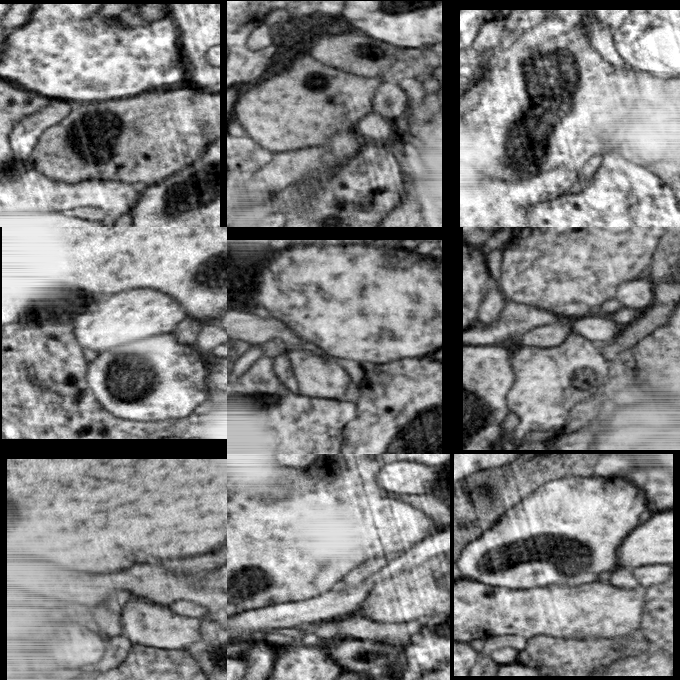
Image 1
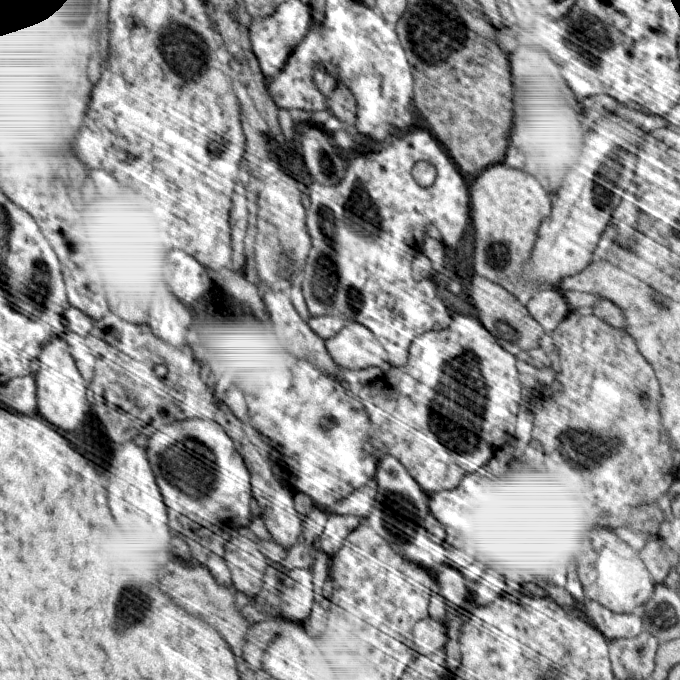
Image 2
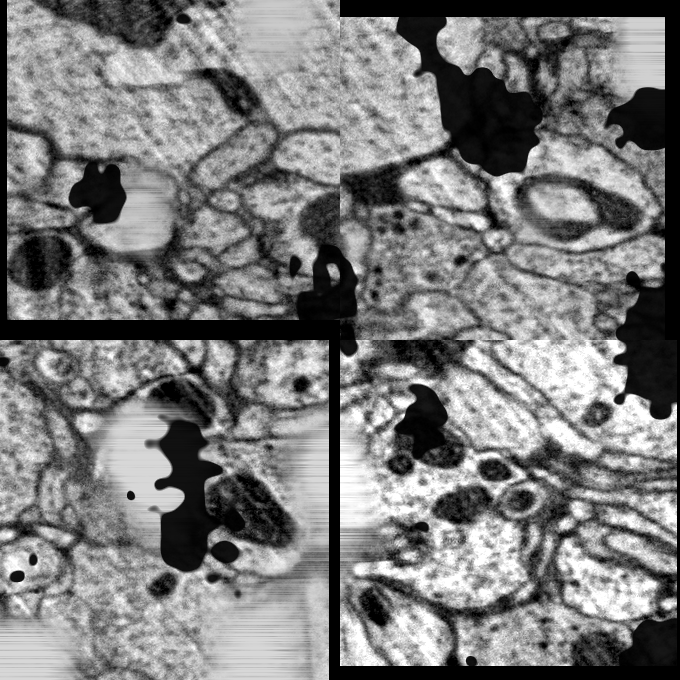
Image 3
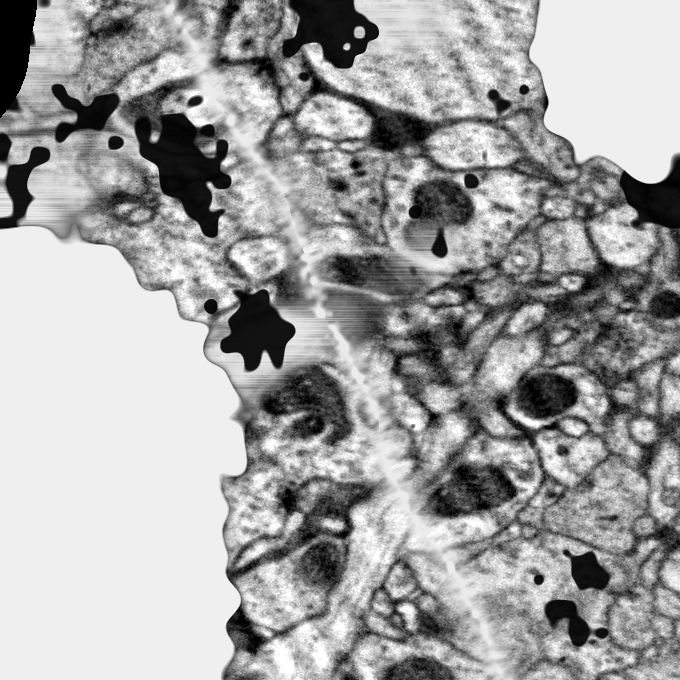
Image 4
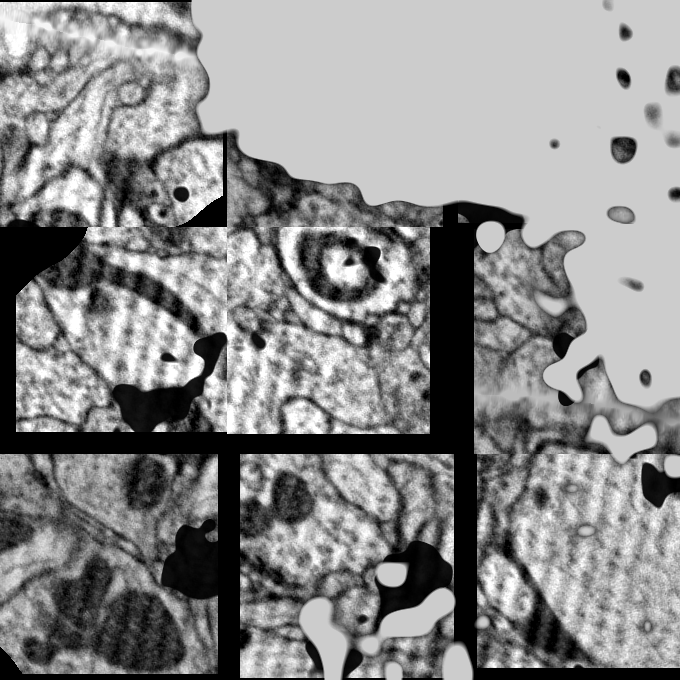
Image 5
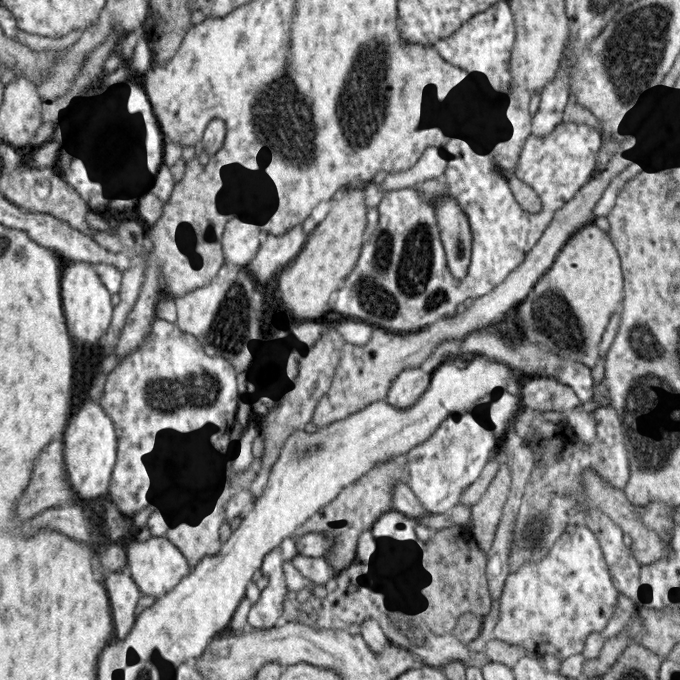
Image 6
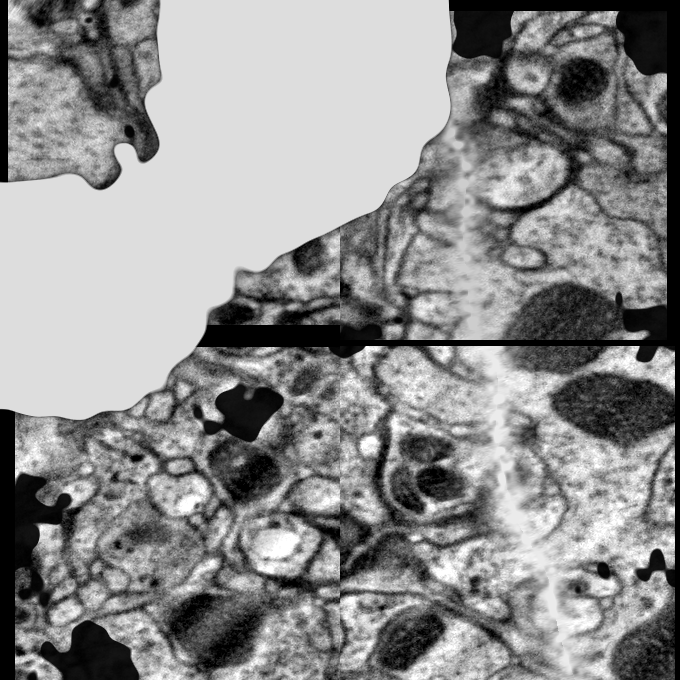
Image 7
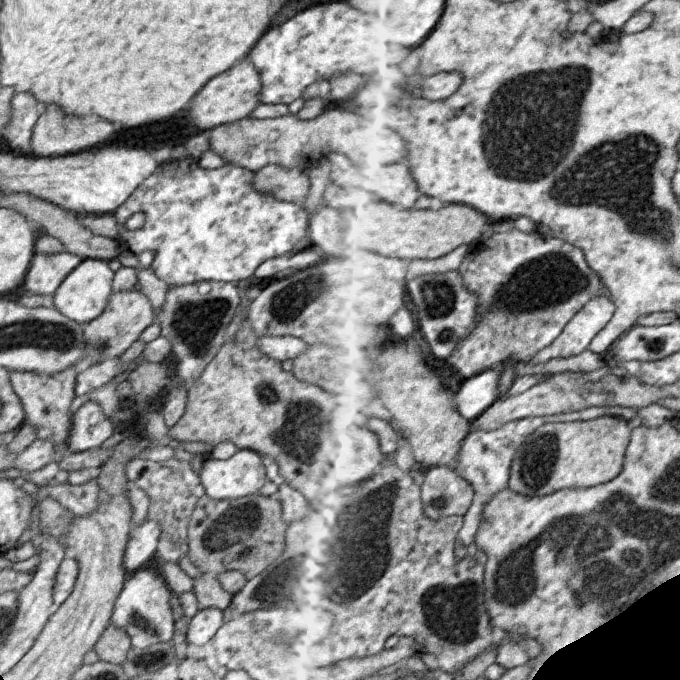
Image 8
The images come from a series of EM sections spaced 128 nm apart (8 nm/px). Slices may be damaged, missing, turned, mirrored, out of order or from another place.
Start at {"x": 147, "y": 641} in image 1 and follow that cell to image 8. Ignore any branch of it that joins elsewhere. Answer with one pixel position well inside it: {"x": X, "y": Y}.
{"x": 85, "y": 295}

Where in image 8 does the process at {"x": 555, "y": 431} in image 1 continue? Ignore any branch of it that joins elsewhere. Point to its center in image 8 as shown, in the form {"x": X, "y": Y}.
{"x": 244, "y": 474}

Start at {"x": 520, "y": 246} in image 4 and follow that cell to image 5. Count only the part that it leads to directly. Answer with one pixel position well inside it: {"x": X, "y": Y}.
{"x": 338, "y": 582}

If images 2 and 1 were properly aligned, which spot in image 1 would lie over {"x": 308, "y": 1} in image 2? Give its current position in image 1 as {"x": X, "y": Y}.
{"x": 2, "y": 39}

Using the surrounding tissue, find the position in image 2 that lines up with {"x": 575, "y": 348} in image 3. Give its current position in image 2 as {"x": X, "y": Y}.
{"x": 172, "y": 196}

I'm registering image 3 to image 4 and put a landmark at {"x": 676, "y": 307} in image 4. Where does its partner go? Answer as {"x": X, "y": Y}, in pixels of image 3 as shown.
{"x": 86, "y": 281}

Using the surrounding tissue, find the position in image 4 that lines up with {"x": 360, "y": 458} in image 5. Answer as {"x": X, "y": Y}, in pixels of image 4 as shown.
{"x": 472, "y": 126}

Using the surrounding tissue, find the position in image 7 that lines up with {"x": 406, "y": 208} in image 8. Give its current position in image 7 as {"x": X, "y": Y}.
{"x": 432, "y": 358}

